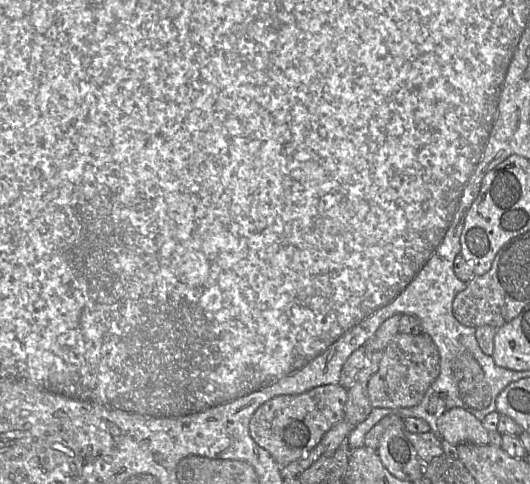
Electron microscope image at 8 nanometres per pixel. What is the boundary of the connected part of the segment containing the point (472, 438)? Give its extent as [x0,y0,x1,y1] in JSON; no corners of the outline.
[438,408,489,444]

